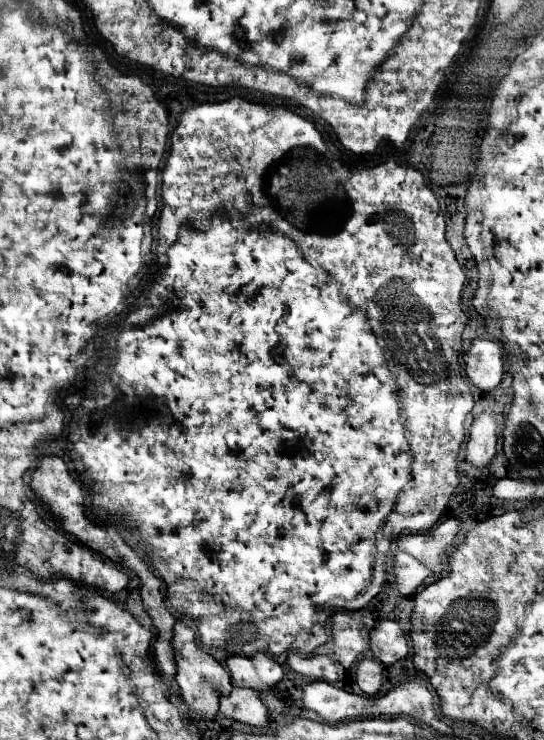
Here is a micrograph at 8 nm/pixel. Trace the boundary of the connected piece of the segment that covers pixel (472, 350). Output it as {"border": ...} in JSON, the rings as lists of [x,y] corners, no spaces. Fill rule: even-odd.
{"border":[[[473,339],[465,353],[465,373],[473,385],[481,391],[493,391],[503,377],[503,353],[501,345],[491,339]]]}

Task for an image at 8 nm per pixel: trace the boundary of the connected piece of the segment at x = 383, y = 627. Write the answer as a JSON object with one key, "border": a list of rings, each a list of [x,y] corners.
{"border":[[[379,621],[371,631],[371,649],[383,665],[393,665],[407,657],[409,647],[397,621]]]}

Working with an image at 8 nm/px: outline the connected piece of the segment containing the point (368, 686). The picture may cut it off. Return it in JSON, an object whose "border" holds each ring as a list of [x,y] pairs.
{"border":[[[361,659],[357,665],[357,685],[365,695],[375,695],[383,685],[383,665],[375,659]]]}

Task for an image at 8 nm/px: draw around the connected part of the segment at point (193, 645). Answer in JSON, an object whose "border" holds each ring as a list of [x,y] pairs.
{"border":[[[179,617],[179,619],[177,619],[175,629],[173,629],[171,645],[173,645],[173,649],[175,649],[175,665],[177,665],[175,681],[177,681],[179,687],[181,687],[183,701],[185,701],[187,707],[193,709],[199,717],[213,719],[213,717],[217,715],[217,709],[219,709],[219,691],[221,691],[221,693],[229,693],[231,687],[233,687],[229,673],[227,673],[209,653],[205,653],[205,651],[197,645],[195,631],[193,631],[193,627],[191,627],[191,623],[189,623],[187,617]]]}

